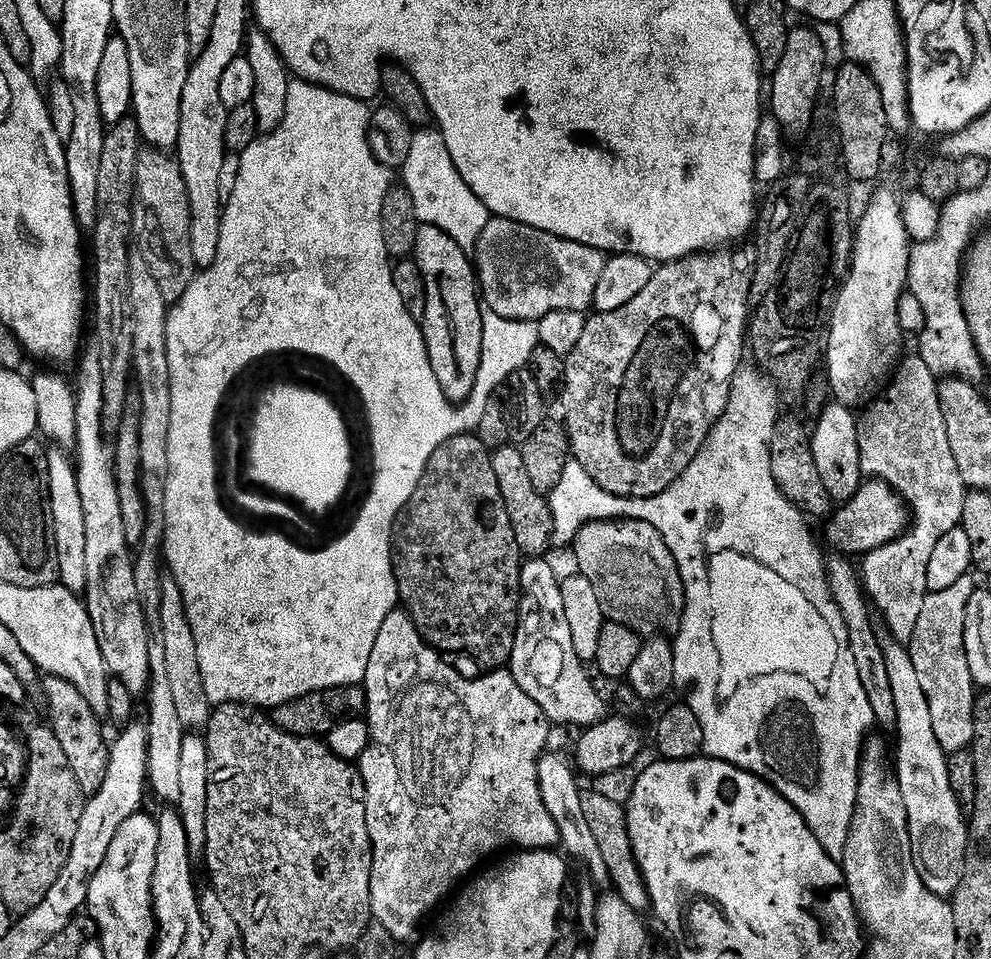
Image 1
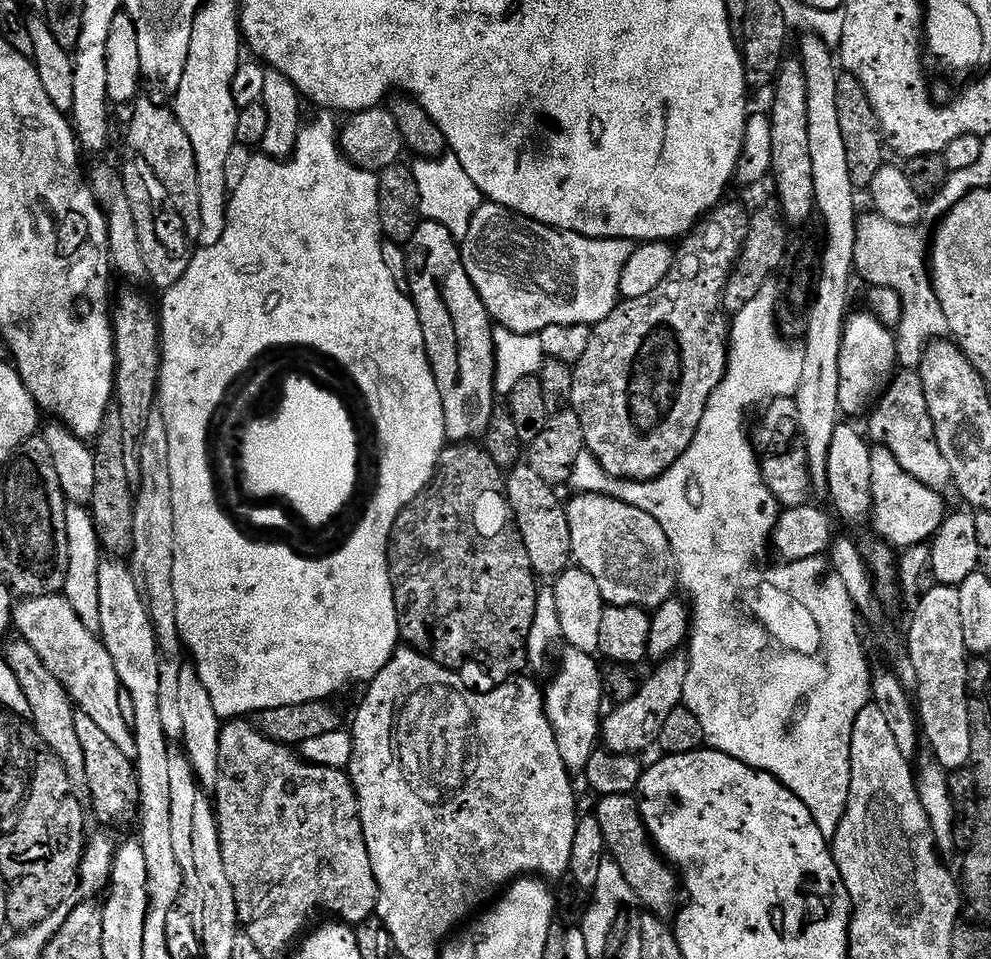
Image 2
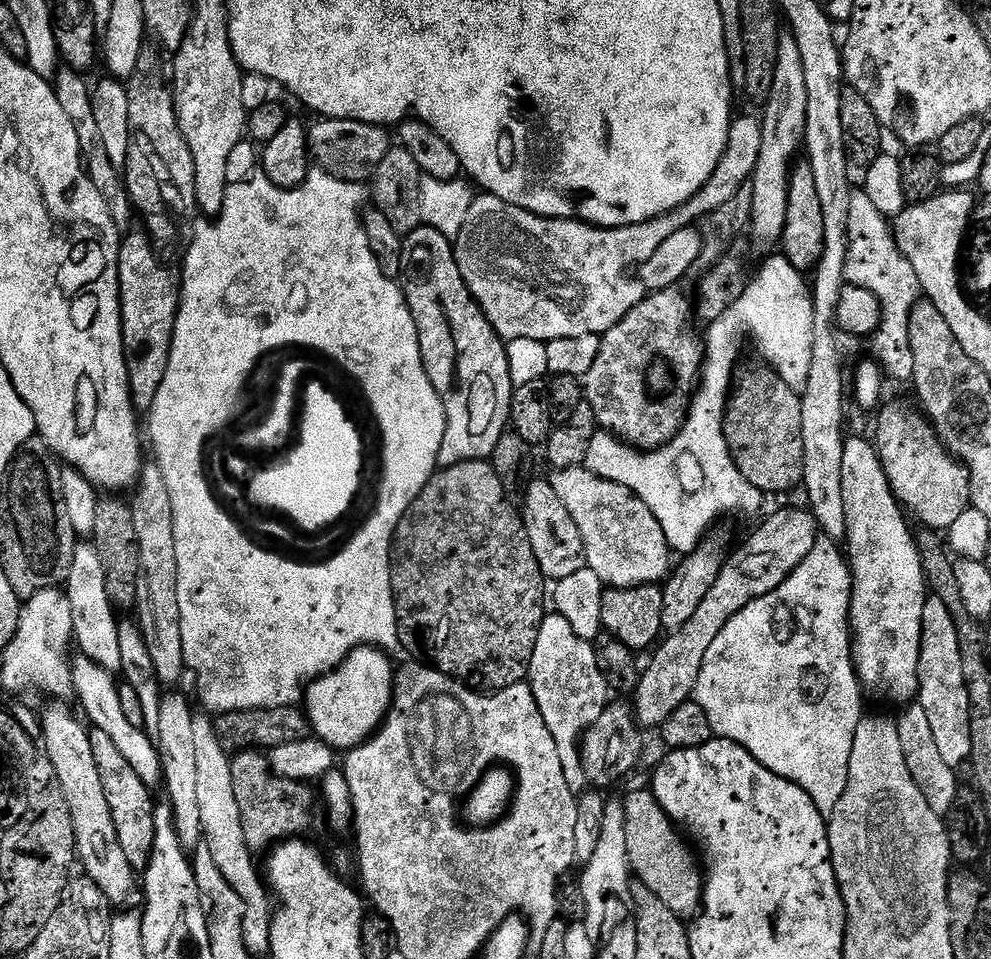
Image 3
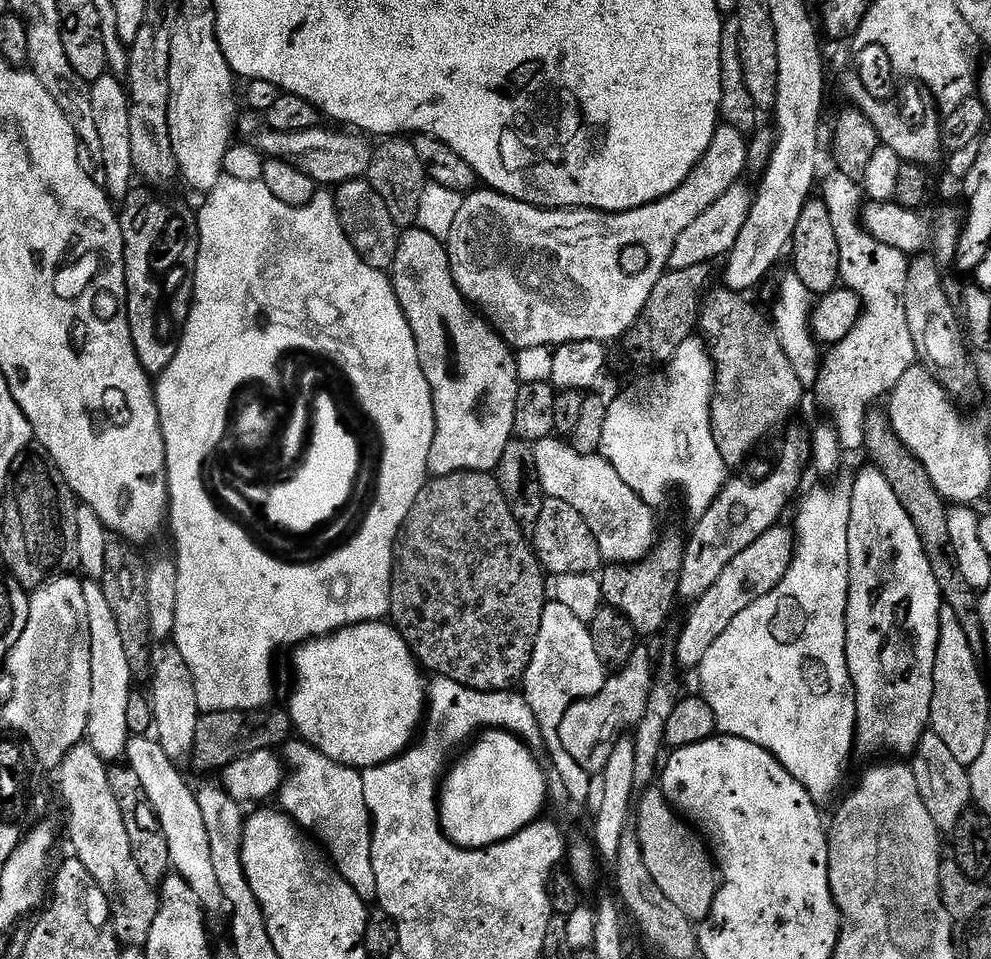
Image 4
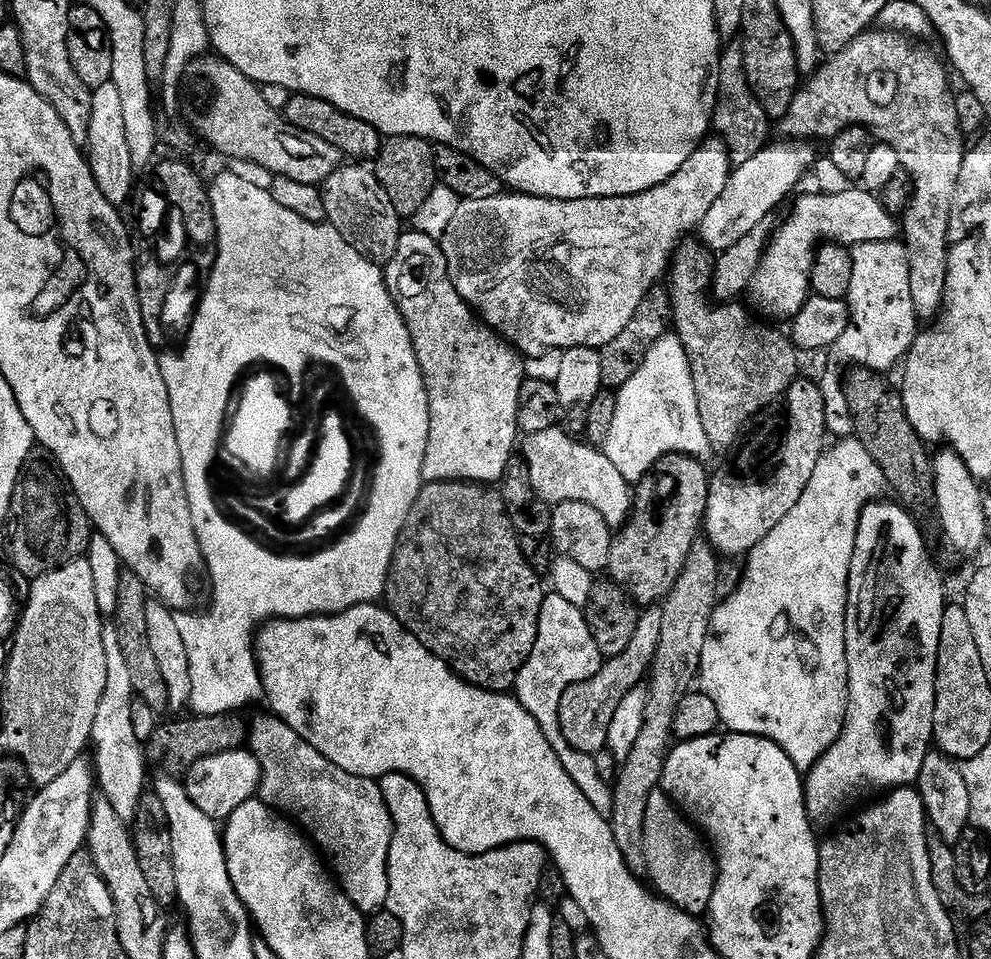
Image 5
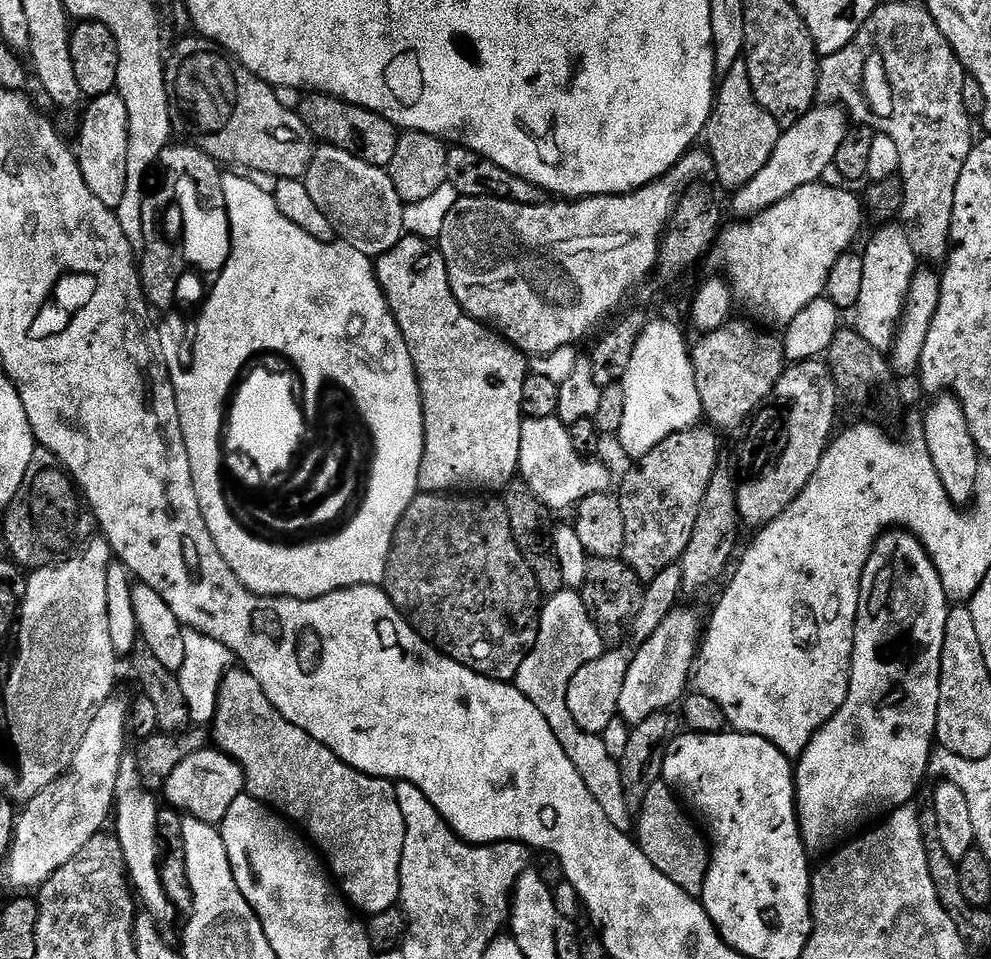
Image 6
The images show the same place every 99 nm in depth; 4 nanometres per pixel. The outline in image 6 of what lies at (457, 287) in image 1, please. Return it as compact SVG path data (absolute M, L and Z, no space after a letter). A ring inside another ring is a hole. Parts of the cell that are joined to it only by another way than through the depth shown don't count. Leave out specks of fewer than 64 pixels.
M405 235L394 247L382 254L375 261L376 281L384 292L386 302L402 330L402 334L408 343L410 358L414 362L414 370L420 387L420 401L424 411L424 457L420 467L420 486L428 494L492 494L495 488L507 489L508 485L517 479L520 470L520 443L522 442L522 426L526 419L523 410L523 383L526 382L530 373L530 364L519 348L505 340L498 332L493 332L487 324L482 324L472 316L467 316L462 306L454 298L450 290L450 278L446 270L444 256L439 247L433 246L429 241L421 240L418 236Z

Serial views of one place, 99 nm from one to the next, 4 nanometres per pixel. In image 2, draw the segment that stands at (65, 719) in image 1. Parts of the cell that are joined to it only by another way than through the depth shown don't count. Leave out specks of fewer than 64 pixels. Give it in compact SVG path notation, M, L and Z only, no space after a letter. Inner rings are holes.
M77 711L74 718L75 733L82 746L83 761L86 762L84 784L92 795L92 808L104 824L116 824L119 820L133 819L140 802L140 791L136 781L133 757L122 754L118 746L90 719L85 712Z

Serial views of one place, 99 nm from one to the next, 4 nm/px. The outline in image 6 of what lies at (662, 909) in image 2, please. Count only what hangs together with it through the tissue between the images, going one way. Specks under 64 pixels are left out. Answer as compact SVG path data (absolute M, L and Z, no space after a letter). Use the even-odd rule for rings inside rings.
M663 782L650 786L650 794L646 794L646 798L638 805L638 815L634 820L634 836L638 841L641 853L648 859L648 863L656 867L656 871L662 873L664 878L672 883L672 887L680 889L685 896L700 898L703 897L708 878L710 844L705 833L703 831L700 833L692 825L691 818L684 811L686 811L685 805L680 797L673 792L671 786Z

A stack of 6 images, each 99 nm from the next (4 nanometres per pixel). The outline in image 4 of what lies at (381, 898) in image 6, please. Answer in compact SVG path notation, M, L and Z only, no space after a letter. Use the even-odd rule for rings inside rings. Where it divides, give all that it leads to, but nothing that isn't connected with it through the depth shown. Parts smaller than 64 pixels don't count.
M293 738L283 745L282 759L287 772L284 785L278 793L279 807L291 816L305 832L311 834L326 849L336 871L354 886L354 890L366 902L376 900L378 882L374 876L374 858L372 857L372 815L366 804L366 790L362 790L362 775L357 769L334 762L300 738Z

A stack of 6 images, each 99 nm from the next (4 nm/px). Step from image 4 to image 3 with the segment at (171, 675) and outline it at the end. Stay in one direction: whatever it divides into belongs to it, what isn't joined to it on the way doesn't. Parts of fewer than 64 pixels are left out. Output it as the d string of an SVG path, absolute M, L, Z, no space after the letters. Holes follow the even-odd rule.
M165 695L158 710L158 730L154 734L160 751L162 786L168 790L176 833L185 849L195 849L202 840L202 817L196 796L196 755L194 755L194 709L184 696Z

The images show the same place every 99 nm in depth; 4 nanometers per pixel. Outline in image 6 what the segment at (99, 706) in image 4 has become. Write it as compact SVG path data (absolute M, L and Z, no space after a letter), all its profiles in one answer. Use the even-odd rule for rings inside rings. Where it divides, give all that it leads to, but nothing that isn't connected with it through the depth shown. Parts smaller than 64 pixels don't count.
M125 755L122 766L118 772L118 786L116 787L116 802L114 805L114 824L116 820L116 833L114 839L124 852L124 863L142 897L142 904L146 907L147 915L155 918L157 922L177 919L178 913L172 907L170 898L164 892L160 881L162 867L162 851L160 852L160 808L151 791L145 788L144 780L136 765L135 755ZM140 887L140 888L139 888ZM141 892L141 893L140 893ZM144 895L144 900L143 896Z

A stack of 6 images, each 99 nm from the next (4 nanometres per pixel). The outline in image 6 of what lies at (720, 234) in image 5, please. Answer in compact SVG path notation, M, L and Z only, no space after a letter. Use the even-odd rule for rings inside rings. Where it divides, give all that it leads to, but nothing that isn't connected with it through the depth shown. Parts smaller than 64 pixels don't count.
M816 106L794 126L783 129L780 141L764 169L749 184L735 193L732 208L737 217L751 218L782 202L794 190L815 184L835 165L838 146L850 131L850 120L839 106Z

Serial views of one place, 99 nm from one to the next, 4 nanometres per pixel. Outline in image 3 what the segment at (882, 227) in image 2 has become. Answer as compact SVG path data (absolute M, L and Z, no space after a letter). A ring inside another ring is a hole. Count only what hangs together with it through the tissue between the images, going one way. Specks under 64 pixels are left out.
M853 191L850 198L850 226L848 227L845 281L874 294L881 304L881 322L870 337L875 363L884 370L885 377L911 381L914 374L914 354L910 354L908 323L912 308L921 299L920 276L914 266L898 250L892 224L882 210L874 207L870 194Z

